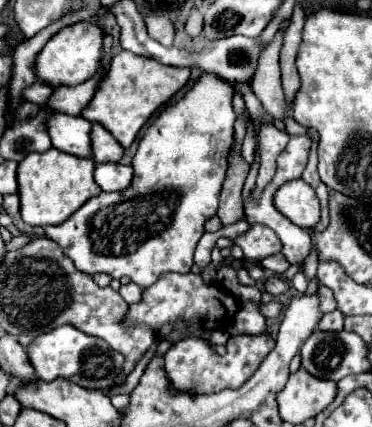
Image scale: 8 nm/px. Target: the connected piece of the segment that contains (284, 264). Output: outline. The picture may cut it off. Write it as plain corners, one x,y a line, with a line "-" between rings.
272,254
272,256
264,258
260,262
260,266
266,268
266,270
270,270
270,272
274,272
274,274
278,274
278,276
282,276
290,268
290,262
284,260
284,256
280,256
280,254

